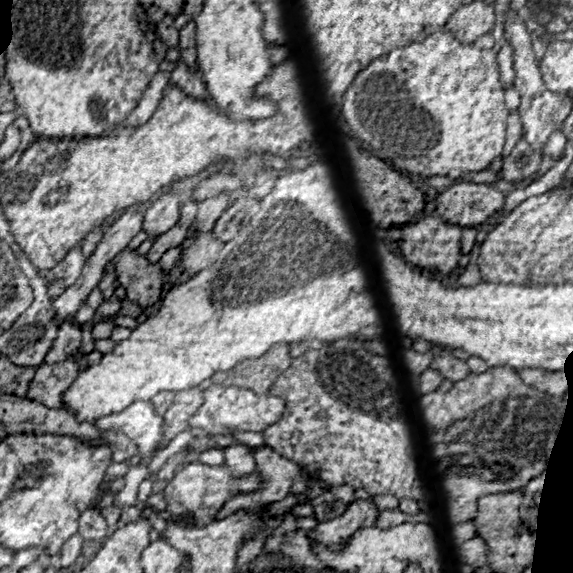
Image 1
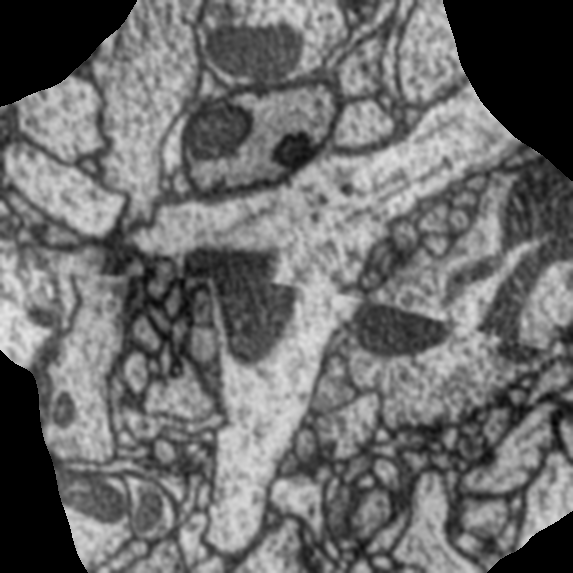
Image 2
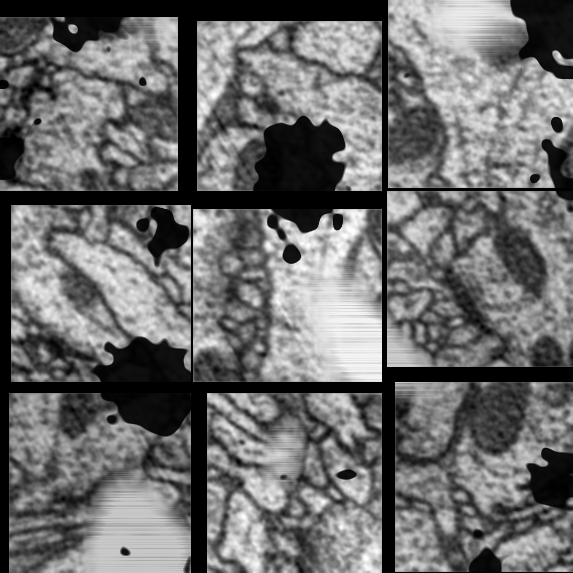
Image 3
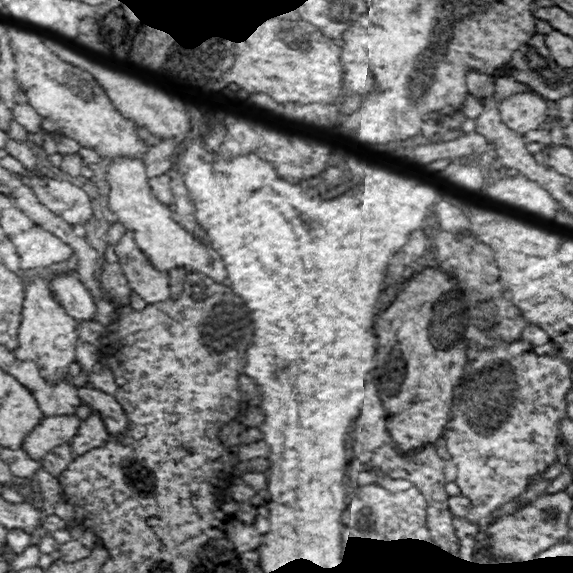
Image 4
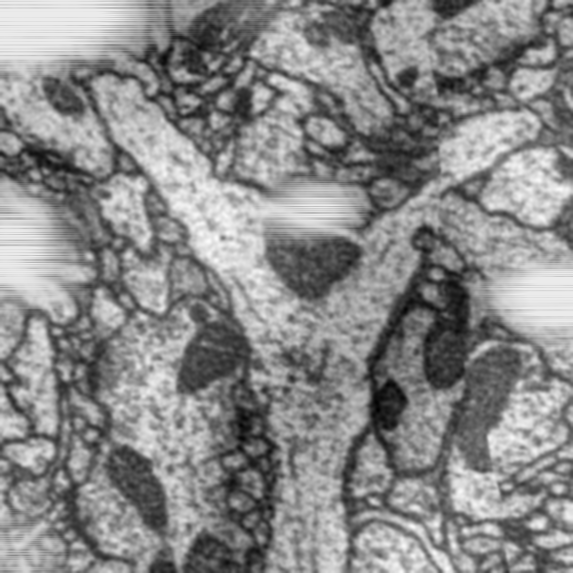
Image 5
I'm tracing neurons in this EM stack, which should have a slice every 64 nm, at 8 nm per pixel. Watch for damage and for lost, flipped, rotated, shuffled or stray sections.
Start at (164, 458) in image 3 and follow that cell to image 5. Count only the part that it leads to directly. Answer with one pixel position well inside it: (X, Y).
(553, 18)

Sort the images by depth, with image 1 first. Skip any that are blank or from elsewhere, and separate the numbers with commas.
1, 2, 5, 3, 4

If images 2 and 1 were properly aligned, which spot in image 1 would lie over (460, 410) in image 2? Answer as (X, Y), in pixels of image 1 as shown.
(351, 475)

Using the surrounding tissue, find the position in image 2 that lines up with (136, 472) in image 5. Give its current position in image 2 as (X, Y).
(495, 320)

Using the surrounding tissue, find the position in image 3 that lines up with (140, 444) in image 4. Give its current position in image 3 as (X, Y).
(526, 231)

